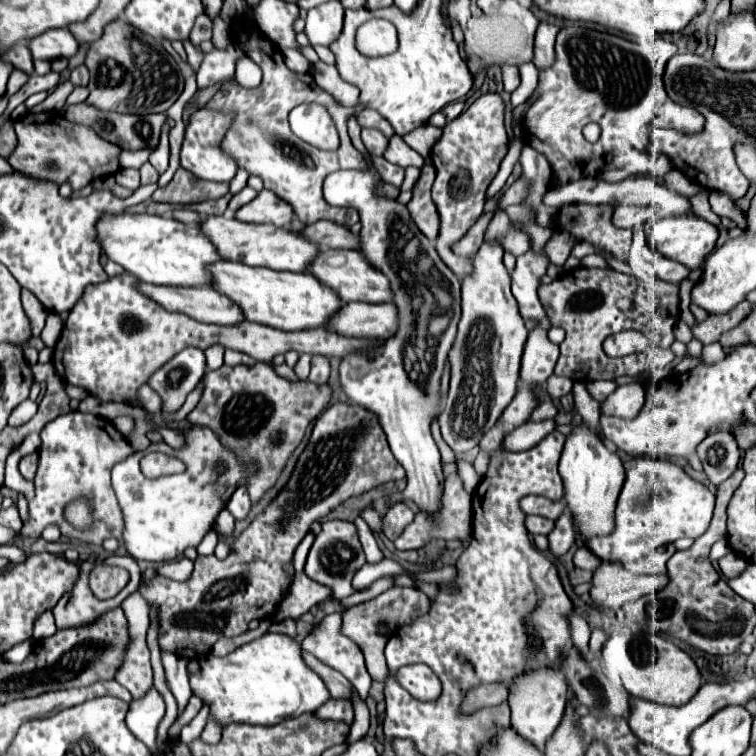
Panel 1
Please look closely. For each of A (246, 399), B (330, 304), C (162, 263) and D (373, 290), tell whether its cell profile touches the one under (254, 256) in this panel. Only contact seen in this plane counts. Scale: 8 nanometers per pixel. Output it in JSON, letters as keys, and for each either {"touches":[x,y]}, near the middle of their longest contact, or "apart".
{"A":"apart","B":{"touches":[263,266]},"C":{"touches":[210,242]},"D":{"touches":[312,259]}}

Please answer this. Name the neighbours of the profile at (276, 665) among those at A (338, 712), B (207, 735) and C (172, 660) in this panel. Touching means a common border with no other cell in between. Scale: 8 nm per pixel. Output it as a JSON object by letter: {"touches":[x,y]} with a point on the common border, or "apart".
{"A":{"touches":[321,704]},"B":{"touches":[217,722]},"C":{"touches":[189,684]}}

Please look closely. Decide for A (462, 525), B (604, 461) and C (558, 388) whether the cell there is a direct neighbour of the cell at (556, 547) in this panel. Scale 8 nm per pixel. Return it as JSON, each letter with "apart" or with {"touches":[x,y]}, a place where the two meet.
{"A":"apart","B":{"touches":[573,520]},"C":"apart"}

